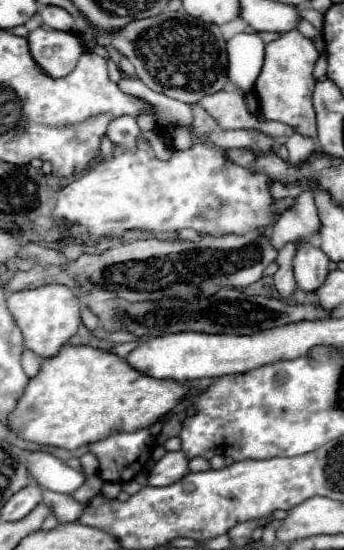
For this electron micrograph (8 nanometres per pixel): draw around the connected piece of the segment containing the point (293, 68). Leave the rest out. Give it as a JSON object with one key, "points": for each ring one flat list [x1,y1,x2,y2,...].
{"points":[[292,29,282,33,276,41,266,45,266,57,262,71,256,79,254,93,260,99,262,117,268,121,280,121,304,137,316,139,316,111,312,107,312,89,314,89,314,65,318,61,318,51,314,43,304,37,300,31]]}

